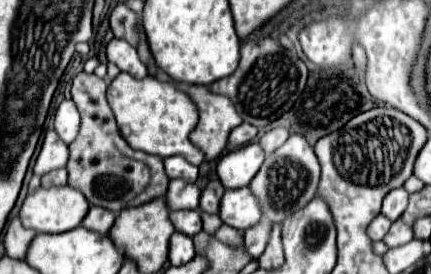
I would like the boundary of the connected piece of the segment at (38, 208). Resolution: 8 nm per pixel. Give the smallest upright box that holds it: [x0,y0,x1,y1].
[20,186,88,232]

